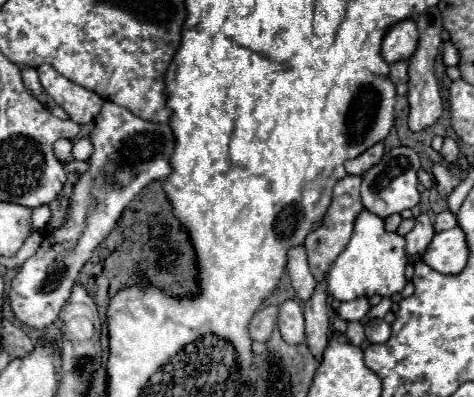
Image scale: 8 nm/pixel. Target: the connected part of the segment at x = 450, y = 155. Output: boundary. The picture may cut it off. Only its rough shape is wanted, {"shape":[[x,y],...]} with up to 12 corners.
{"shape":[[450,137],[444,139],[440,155],[446,163],[456,163],[458,145]]}

